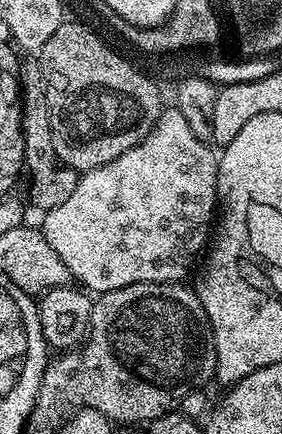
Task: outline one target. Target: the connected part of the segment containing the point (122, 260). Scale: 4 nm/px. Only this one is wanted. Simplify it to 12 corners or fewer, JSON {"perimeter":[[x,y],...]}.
{"perimeter":[[165,110],[43,212],[92,293],[179,283],[218,211],[217,152]]}

